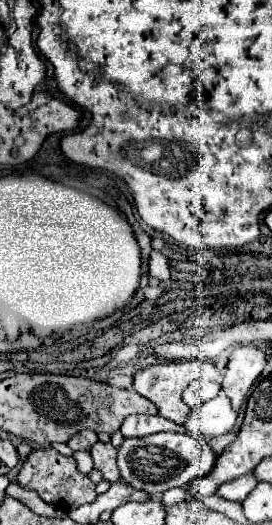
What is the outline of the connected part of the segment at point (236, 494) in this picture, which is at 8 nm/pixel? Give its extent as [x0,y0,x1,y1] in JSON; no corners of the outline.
[216,475,256,501]

